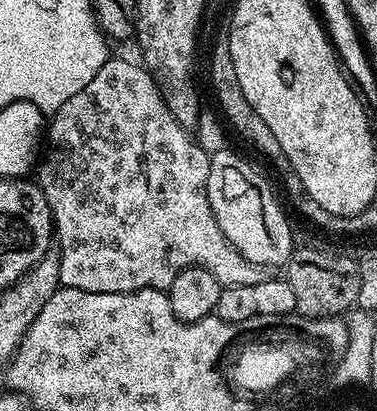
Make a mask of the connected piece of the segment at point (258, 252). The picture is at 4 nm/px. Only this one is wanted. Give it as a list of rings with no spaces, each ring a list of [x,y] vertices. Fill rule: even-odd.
[[[232,149],[213,152],[208,163],[206,191],[222,235],[226,235],[228,242],[242,256],[255,265],[287,266],[294,252],[292,225],[283,207],[276,202],[267,179],[246,158],[239,157]]]

